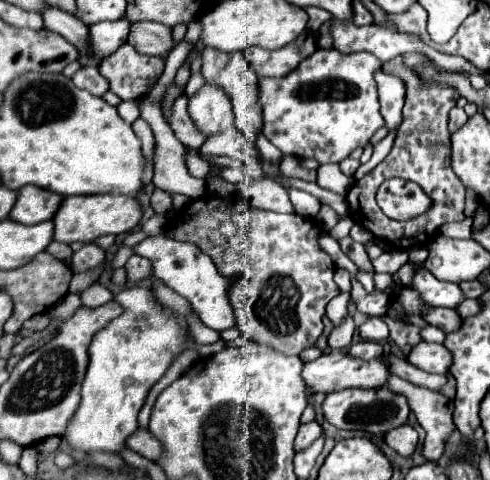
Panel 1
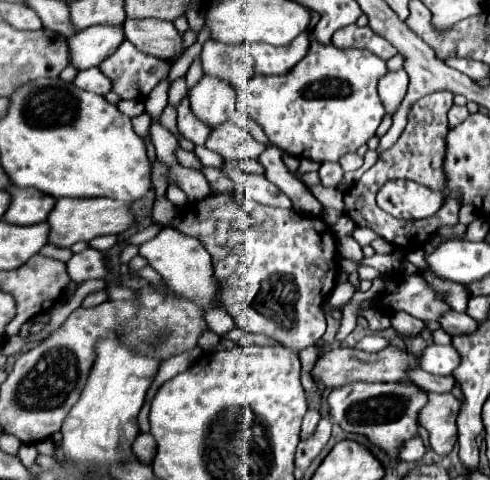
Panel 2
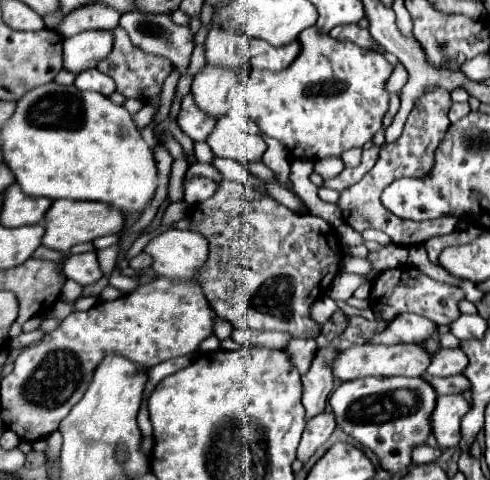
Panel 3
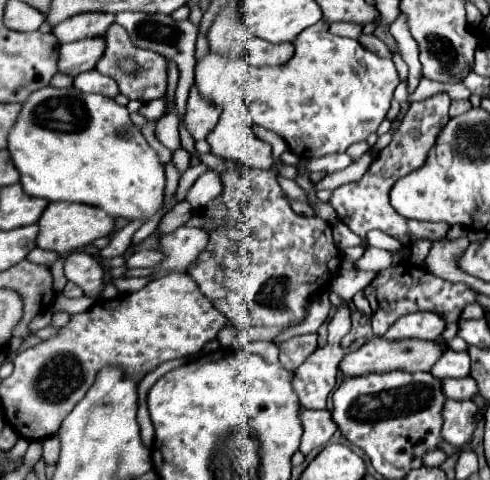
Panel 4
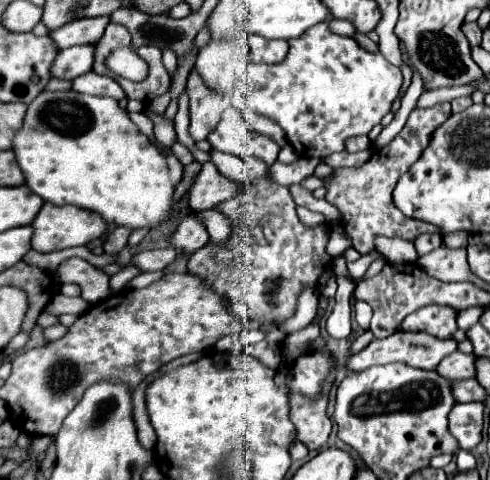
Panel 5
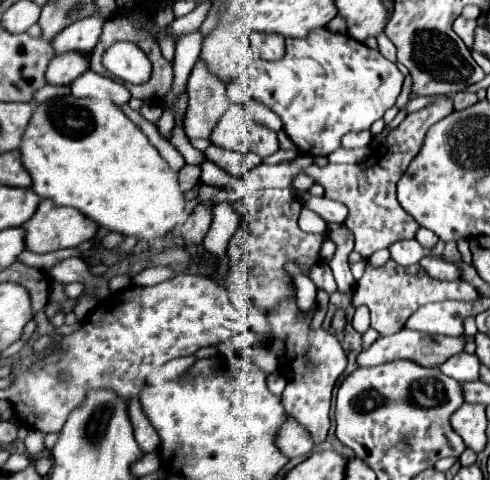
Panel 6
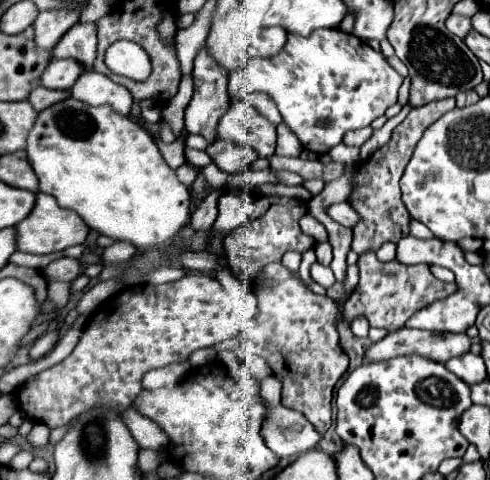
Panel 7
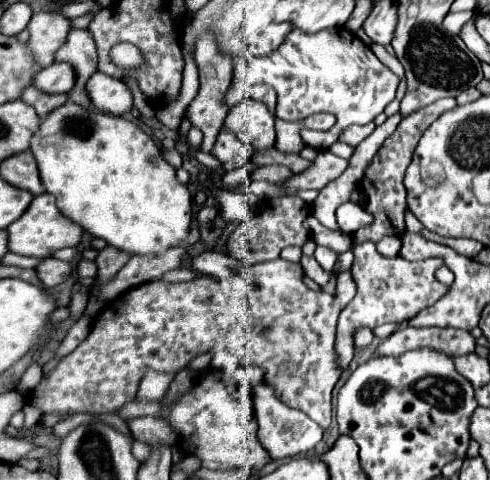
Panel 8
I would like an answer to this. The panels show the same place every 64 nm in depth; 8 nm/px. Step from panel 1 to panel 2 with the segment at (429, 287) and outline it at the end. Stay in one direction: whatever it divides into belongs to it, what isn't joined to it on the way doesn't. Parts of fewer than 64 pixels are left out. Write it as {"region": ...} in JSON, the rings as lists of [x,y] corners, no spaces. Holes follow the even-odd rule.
{"region":[[[424,274],[424,278],[428,282],[432,282],[432,288],[436,288],[438,292],[444,294],[444,300],[448,300],[448,304],[452,304],[452,308],[456,312],[466,312],[468,310],[468,296],[466,296],[466,292],[460,284],[444,282],[444,280],[438,280],[438,278],[428,276],[428,274]]]}

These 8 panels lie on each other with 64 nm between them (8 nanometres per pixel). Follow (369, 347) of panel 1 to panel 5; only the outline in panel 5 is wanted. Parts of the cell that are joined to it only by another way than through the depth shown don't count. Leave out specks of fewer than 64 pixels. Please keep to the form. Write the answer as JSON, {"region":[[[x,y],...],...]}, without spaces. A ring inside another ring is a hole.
{"region":[[[424,306],[420,312],[412,312],[410,316],[404,318],[404,324],[400,330],[410,330],[410,332],[428,332],[438,338],[450,338],[456,330],[456,318],[460,310],[450,308],[450,306]]]}

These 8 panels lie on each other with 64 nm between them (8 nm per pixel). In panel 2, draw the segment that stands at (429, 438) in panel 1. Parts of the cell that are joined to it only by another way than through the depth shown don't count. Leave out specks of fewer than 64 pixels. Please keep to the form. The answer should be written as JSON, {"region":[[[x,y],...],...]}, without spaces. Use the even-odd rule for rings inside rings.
{"region":[[[428,394],[428,408],[420,412],[420,424],[430,432],[430,446],[436,454],[448,454],[456,440],[456,418],[462,402],[452,394]]]}

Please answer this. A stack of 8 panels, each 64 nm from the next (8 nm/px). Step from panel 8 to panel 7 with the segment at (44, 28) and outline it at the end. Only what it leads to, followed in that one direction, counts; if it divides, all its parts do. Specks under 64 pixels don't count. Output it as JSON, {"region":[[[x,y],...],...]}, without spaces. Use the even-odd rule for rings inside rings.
{"region":[[[48,10],[40,12],[32,24],[38,48],[52,52],[60,38],[78,22],[80,10]]]}

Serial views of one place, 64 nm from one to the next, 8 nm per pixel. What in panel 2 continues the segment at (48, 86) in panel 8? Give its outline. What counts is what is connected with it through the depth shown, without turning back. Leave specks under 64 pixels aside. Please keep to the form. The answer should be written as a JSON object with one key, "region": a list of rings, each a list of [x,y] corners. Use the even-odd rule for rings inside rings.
{"region":[[[92,26],[84,32],[78,32],[68,38],[68,52],[70,64],[76,70],[88,70],[98,66],[104,58],[116,52],[116,44],[124,40],[122,28],[108,28],[108,26]]]}

